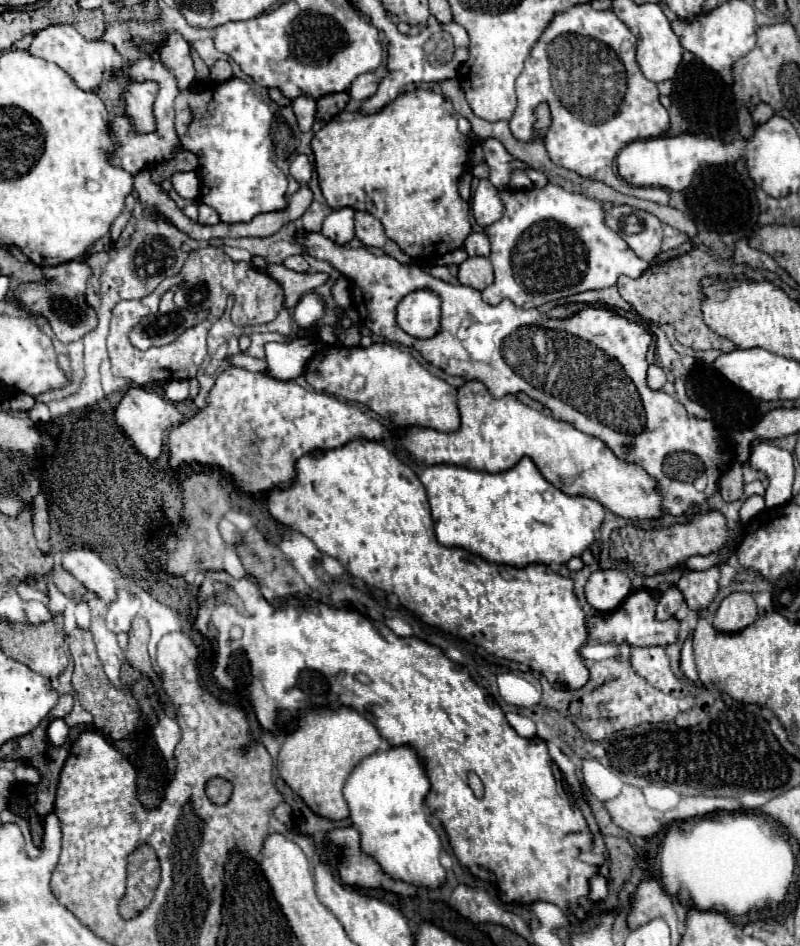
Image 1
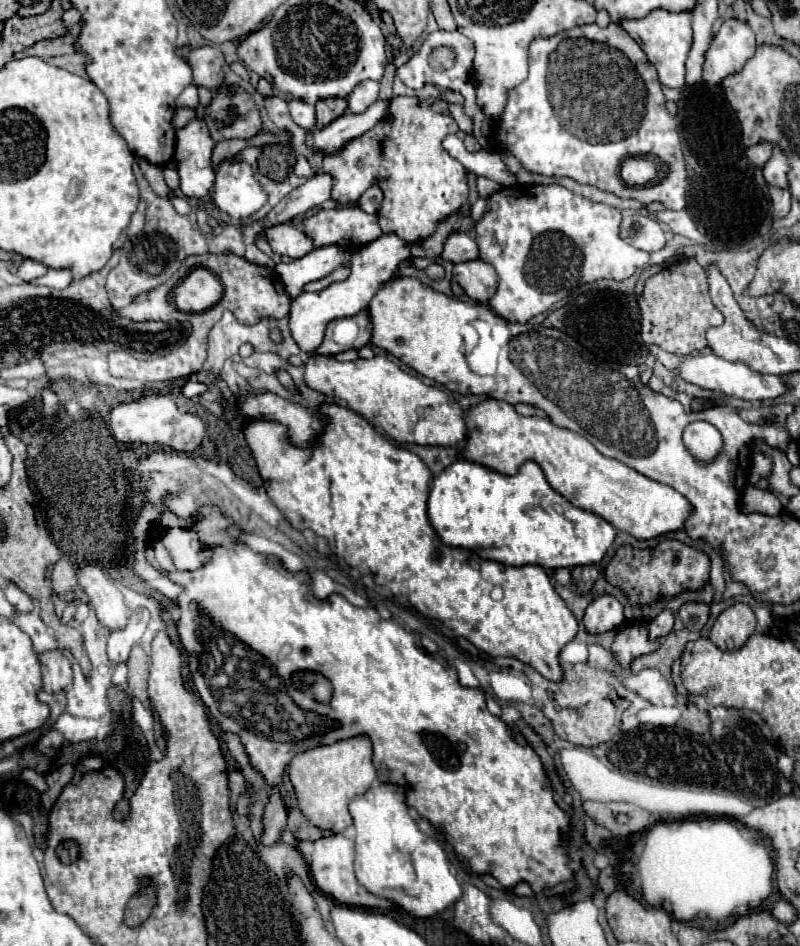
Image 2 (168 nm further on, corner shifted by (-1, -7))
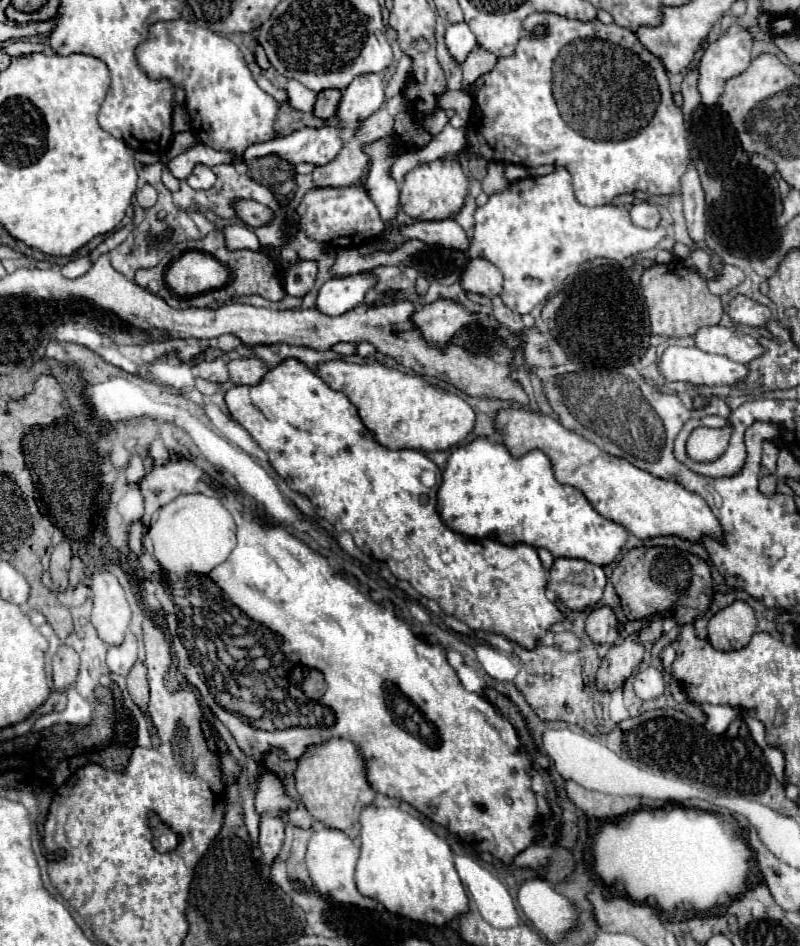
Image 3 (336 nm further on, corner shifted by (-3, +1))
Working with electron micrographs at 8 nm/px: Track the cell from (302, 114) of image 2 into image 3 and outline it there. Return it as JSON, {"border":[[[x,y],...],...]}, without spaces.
{"border":[[[287,80],[287,96],[289,96],[289,104],[299,110],[299,112],[313,112],[313,106],[315,106],[315,92],[307,90],[301,82],[297,80]]]}

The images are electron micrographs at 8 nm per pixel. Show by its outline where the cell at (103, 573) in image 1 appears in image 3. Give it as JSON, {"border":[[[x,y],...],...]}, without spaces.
{"border":[[[99,570],[91,576],[93,614],[91,622],[107,644],[121,644],[131,624],[131,610],[115,574]]]}

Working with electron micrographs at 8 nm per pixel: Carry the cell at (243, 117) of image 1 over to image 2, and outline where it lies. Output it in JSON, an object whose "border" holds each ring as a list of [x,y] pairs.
{"border":[[[223,162],[215,176],[213,200],[221,212],[227,212],[233,220],[241,220],[257,212],[265,204],[267,194],[253,178],[249,164]]]}

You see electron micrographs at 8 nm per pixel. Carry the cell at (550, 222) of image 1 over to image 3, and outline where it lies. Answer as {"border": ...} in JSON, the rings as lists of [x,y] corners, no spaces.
{"border":[[[557,168],[553,174],[521,178],[515,180],[507,190],[491,194],[489,202],[475,210],[475,236],[471,240],[469,256],[485,258],[495,264],[503,278],[501,298],[507,308],[515,314],[529,314],[537,304],[549,300],[555,292],[561,290],[567,276],[577,274],[579,266],[593,258],[611,258],[615,262],[623,262],[627,258],[637,256],[639,252],[653,250],[659,240],[665,238],[665,228],[659,226],[655,230],[637,228],[629,218],[628,207],[617,207],[613,204],[602,206],[583,206],[573,196],[571,176],[565,168]]]}

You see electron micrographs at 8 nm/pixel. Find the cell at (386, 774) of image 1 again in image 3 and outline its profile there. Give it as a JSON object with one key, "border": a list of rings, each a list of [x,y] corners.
{"border":[[[369,804],[361,810],[359,838],[361,854],[355,882],[363,896],[379,900],[389,912],[435,926],[443,926],[469,908],[469,898],[453,866],[453,852],[447,840],[423,826],[415,816],[399,808],[377,808]]]}

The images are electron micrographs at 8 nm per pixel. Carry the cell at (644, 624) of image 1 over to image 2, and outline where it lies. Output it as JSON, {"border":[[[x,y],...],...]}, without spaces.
{"border":[[[641,624],[621,628],[611,644],[611,652],[615,654],[619,666],[623,666],[623,668],[629,668],[629,664],[635,658],[639,658],[643,654],[651,654],[657,648],[659,648],[659,640],[649,640],[647,628]]]}

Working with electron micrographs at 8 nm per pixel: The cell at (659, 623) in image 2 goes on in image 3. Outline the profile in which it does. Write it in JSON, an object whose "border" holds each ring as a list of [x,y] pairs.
{"border":[[[655,616],[649,624],[645,624],[639,632],[639,640],[645,644],[645,642],[655,642],[659,640],[663,634],[663,618],[661,616]]]}

